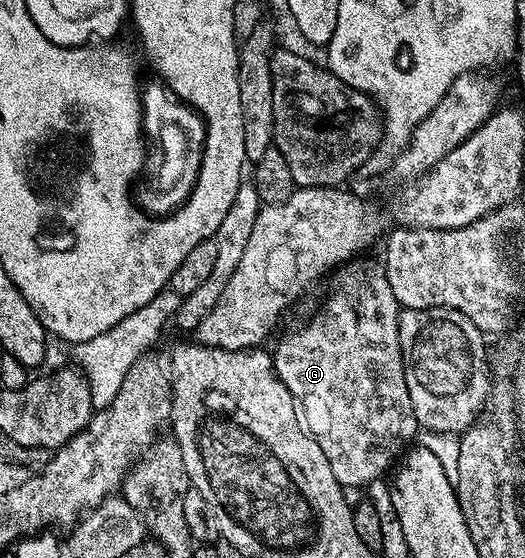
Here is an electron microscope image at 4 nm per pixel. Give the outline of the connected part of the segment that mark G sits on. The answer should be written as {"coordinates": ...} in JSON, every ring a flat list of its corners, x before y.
{"coordinates":[[350,266,343,268,345,271,336,288,329,293,324,308,301,331,286,336,272,355,277,377,290,389,309,435,316,438,330,461,330,469,334,469,334,477,345,489,363,488,381,478,385,474,383,471,387,472,397,462,401,452,418,435,414,405,410,405,410,389,406,389,404,354,398,341,401,305,394,297,383,266]]}

